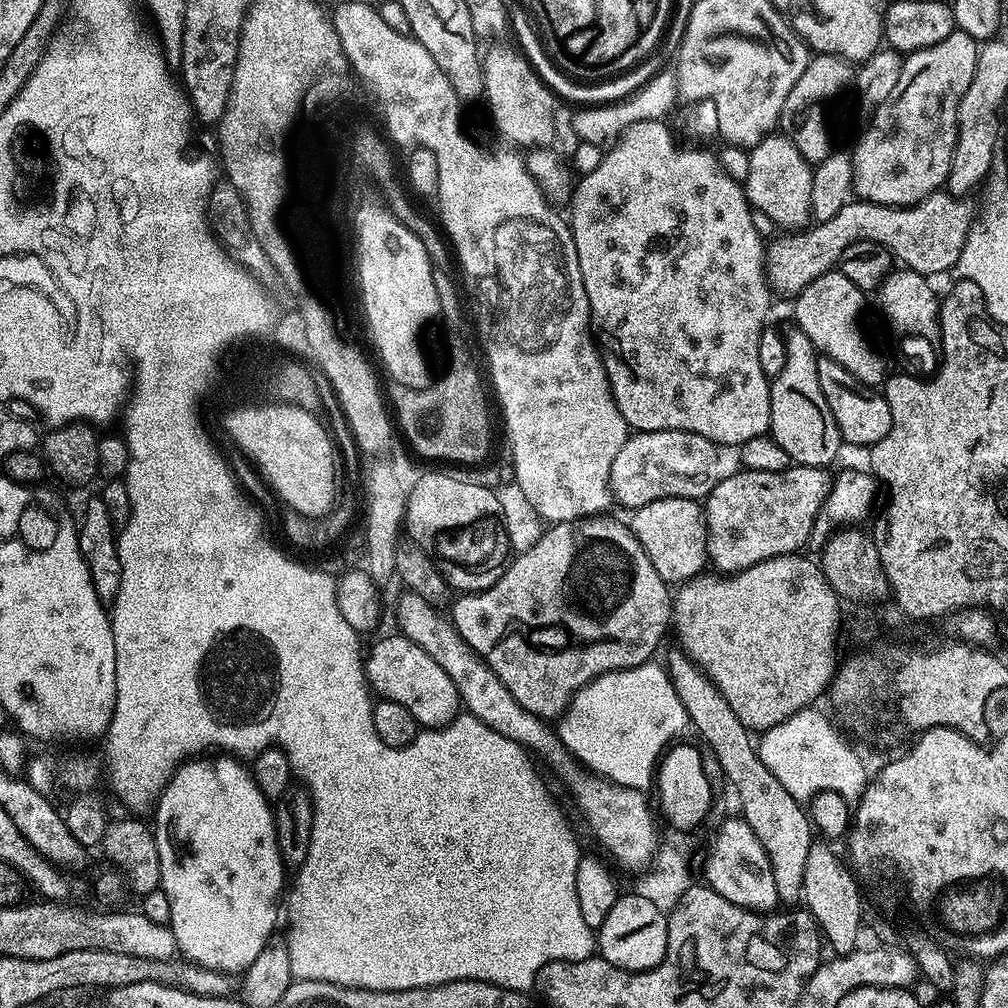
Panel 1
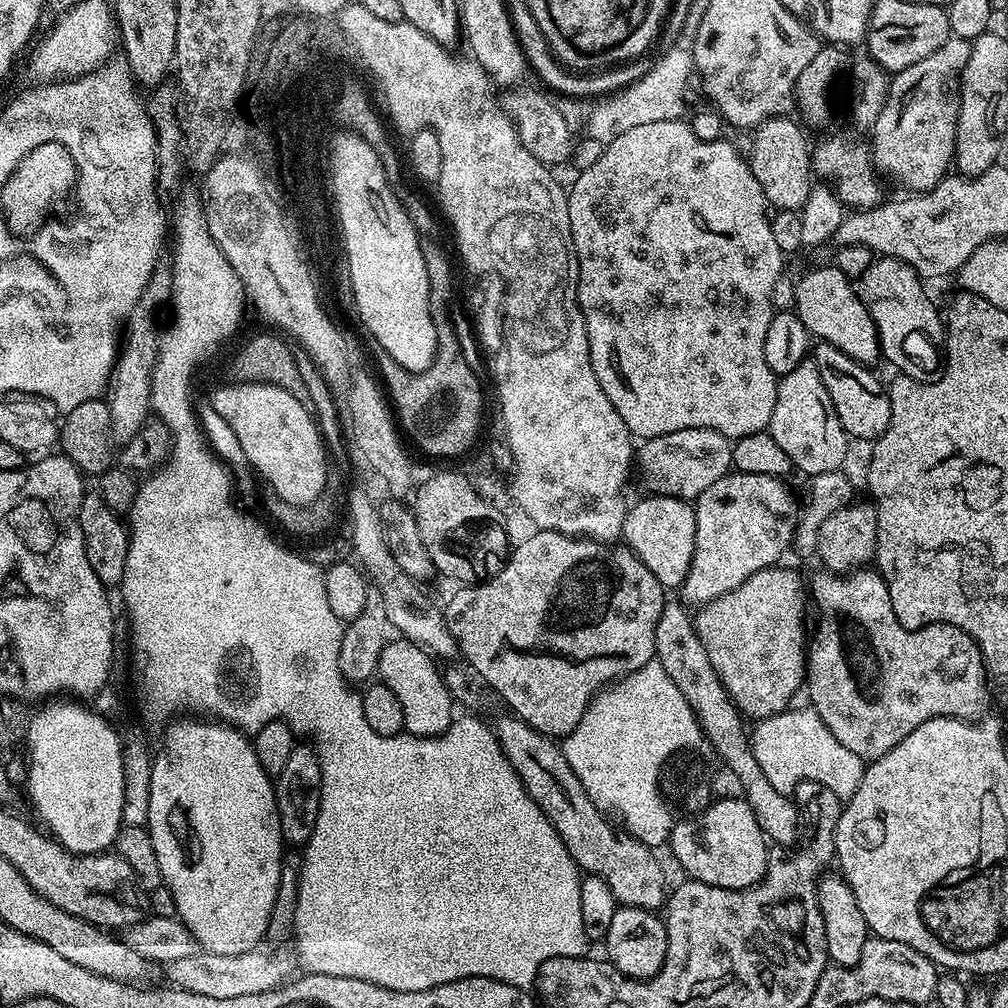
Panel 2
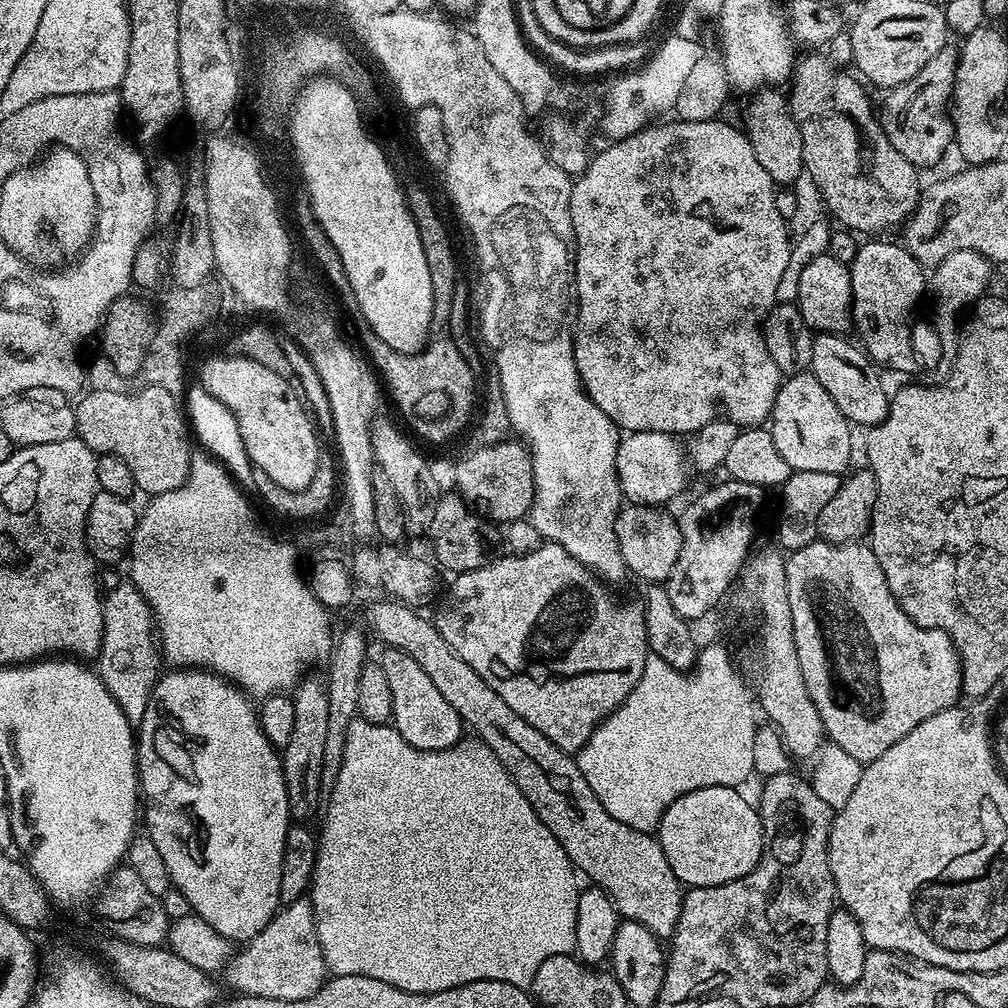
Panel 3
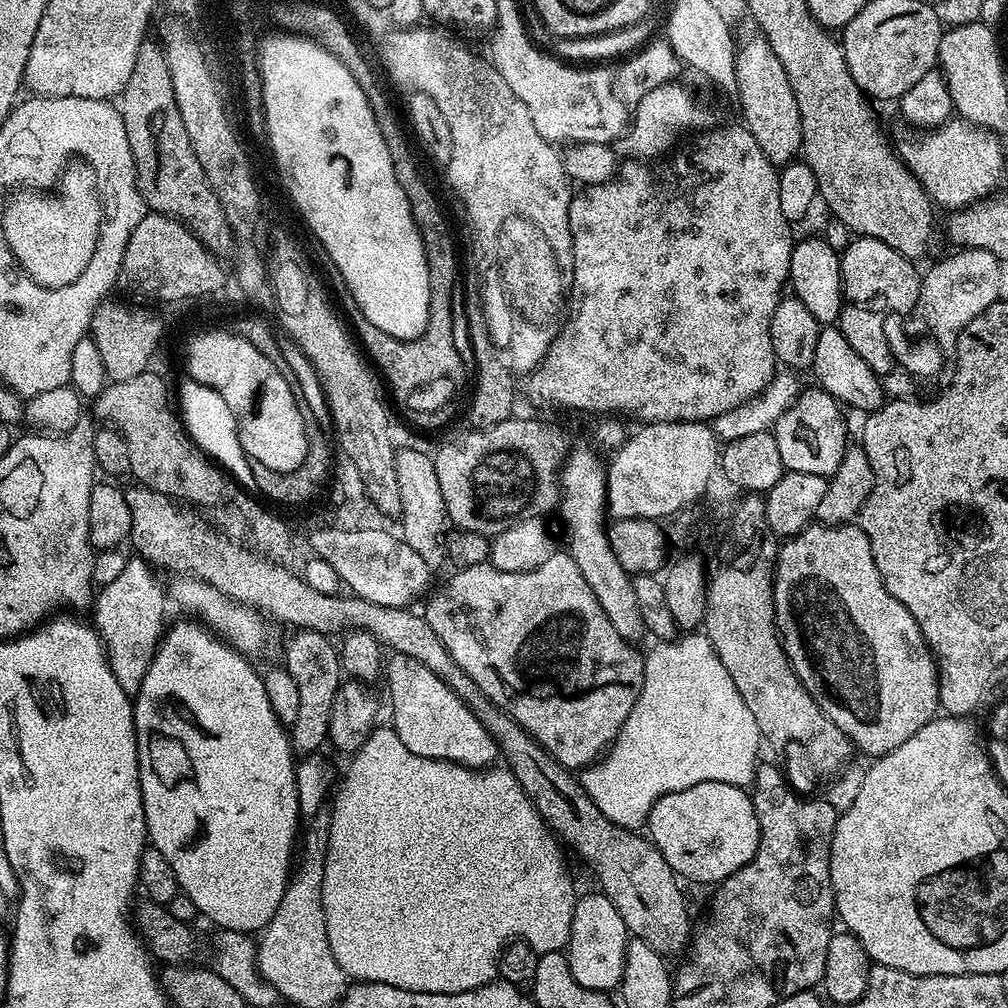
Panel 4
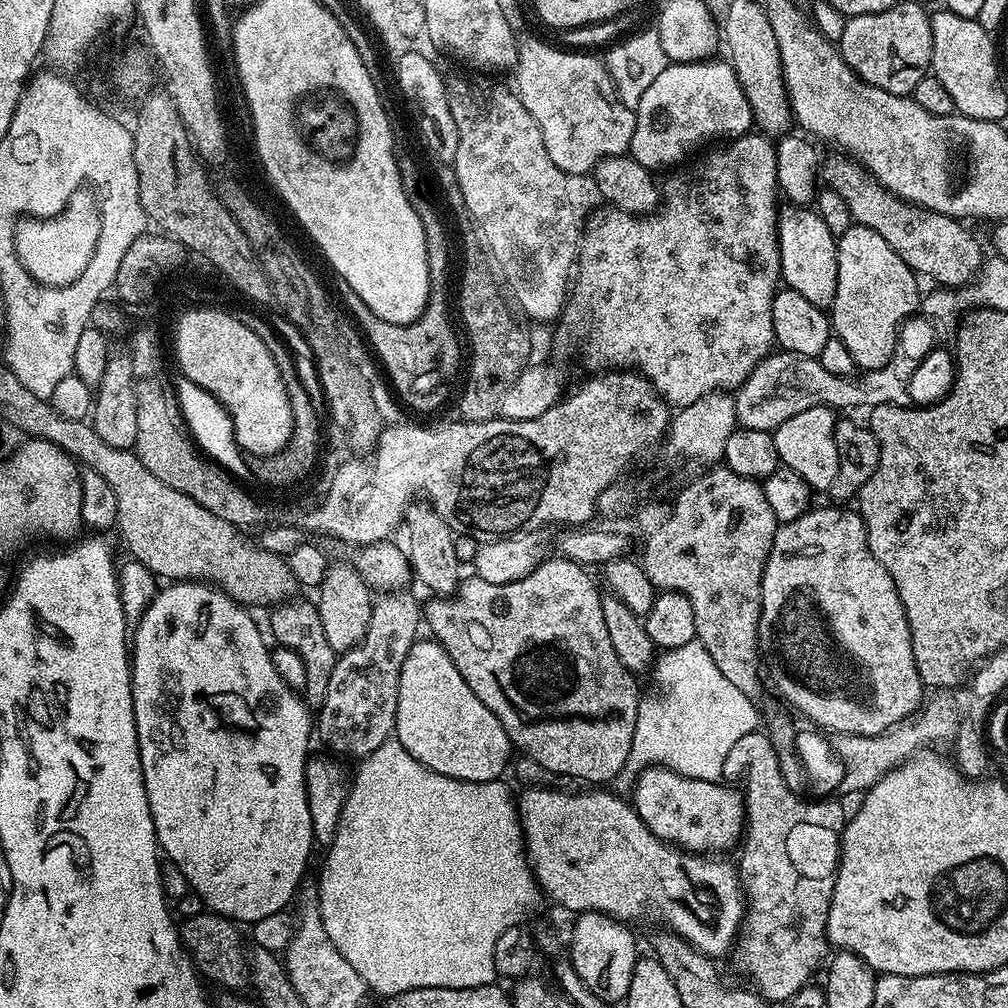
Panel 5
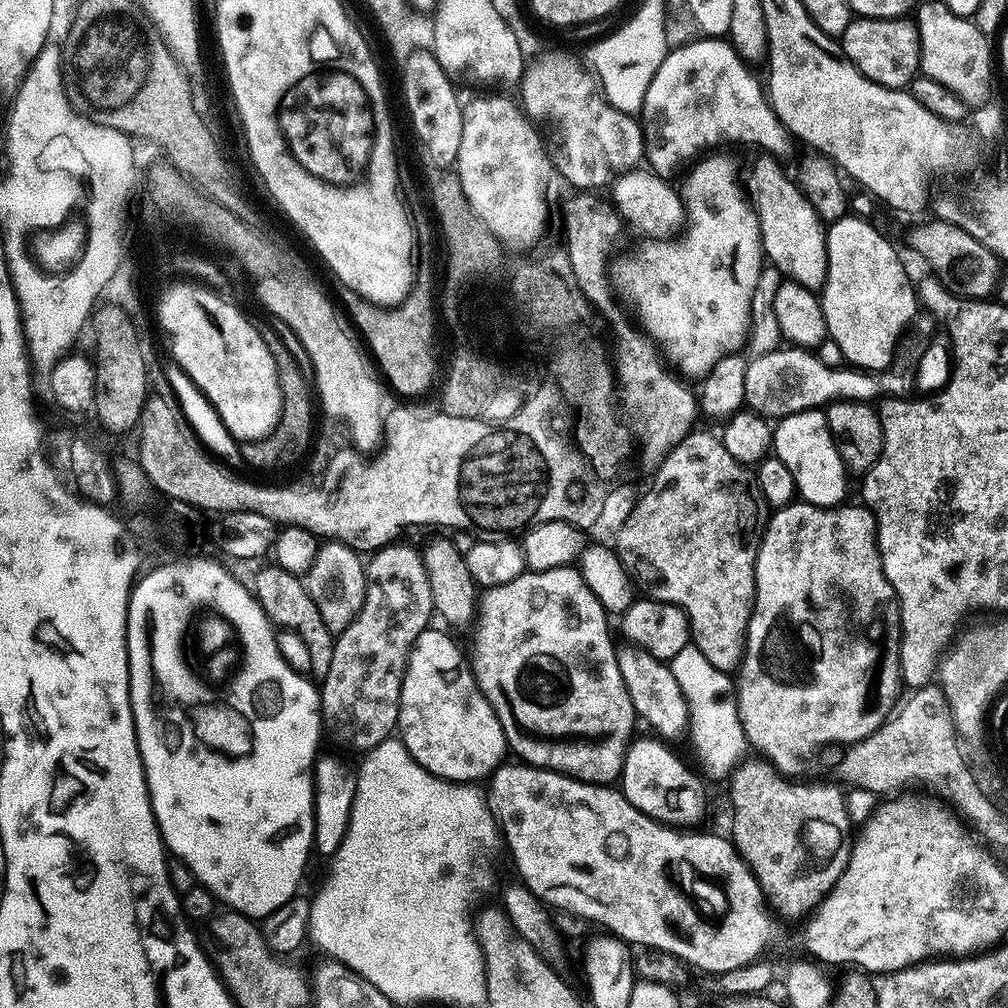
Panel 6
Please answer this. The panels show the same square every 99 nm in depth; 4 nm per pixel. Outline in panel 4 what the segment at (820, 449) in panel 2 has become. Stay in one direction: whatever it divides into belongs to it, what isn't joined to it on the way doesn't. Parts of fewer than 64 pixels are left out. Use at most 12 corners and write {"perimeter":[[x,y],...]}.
{"perimeter":[[805,387],[778,418],[785,469],[829,477],[850,447],[845,409]]}

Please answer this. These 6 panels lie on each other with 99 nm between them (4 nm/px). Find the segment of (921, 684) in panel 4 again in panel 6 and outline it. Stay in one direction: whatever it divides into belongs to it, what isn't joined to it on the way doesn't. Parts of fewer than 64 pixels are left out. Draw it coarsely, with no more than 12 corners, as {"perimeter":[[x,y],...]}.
{"perimeter":[[871,511],[767,517],[738,669],[744,736],[785,778],[876,716]]}

